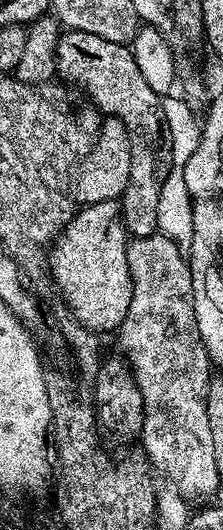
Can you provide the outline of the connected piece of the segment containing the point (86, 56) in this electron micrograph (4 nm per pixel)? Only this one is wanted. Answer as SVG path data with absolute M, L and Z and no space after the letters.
M65 30L57 41L56 70L59 78L65 84L75 85L79 88L99 112L105 116L116 116L125 123L129 135L130 175L129 183L126 185L123 195L118 199L124 216L124 226L128 228L129 236L139 239L147 235L157 234L158 193L162 189L162 181L168 172L168 167L164 165L172 162L172 138L170 138L170 129L166 125L161 92L150 89L150 81L145 81L142 78L142 69L138 65L138 61L134 61L131 46L106 41L106 37L94 37L94 33Z

